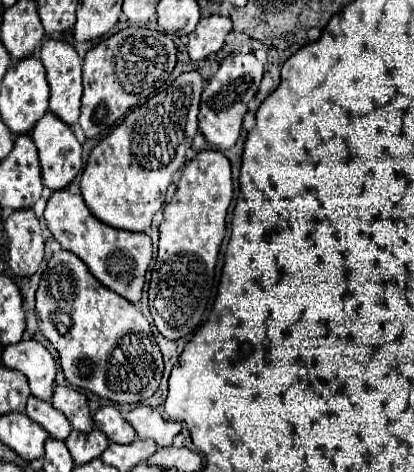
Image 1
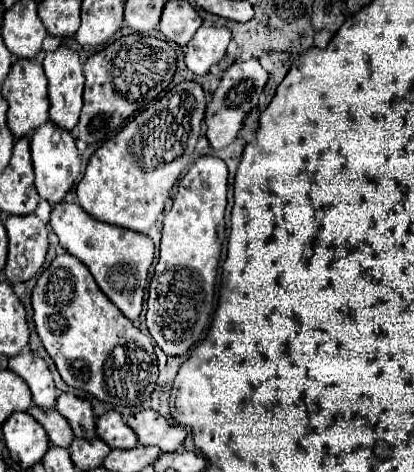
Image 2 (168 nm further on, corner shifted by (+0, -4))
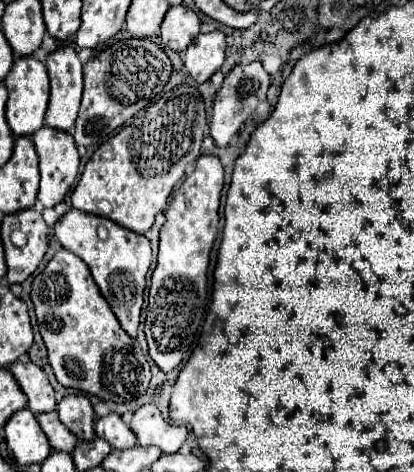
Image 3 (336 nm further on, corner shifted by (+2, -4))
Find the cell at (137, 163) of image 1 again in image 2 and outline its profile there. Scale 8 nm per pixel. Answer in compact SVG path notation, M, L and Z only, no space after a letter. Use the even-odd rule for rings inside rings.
M181 82L159 102L139 112L91 156L83 180L77 184L77 202L81 208L107 224L147 234L163 212L181 170L195 152L205 106L203 88L197 82Z

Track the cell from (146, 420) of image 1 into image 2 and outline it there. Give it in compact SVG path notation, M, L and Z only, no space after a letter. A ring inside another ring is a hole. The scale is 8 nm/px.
M141 410L137 414L131 414L127 424L137 434L139 444L159 446L161 452L175 452L183 444L185 436L187 436L185 428L169 424L155 410Z

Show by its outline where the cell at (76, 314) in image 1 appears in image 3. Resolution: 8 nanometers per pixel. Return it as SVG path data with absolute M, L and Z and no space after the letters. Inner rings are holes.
M61 248L45 270L33 278L31 302L59 384L111 402L129 402L145 394L151 380L147 356L135 350L133 338L117 324L115 314L79 256Z

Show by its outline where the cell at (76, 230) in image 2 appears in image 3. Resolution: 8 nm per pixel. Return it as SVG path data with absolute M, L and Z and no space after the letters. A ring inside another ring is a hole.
M69 210L55 226L55 236L63 248L77 254L91 270L95 284L99 286L103 298L109 302L113 314L117 316L121 328L135 338L139 328L139 316L143 306L145 274L151 266L151 244L145 236L135 234L127 228L101 216L93 216L81 210Z

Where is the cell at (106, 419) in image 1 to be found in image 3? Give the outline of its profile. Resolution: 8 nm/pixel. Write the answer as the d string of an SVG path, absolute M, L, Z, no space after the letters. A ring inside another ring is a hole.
M107 414L95 422L95 434L107 440L117 450L127 450L137 444L133 442L133 430L121 420L119 414Z

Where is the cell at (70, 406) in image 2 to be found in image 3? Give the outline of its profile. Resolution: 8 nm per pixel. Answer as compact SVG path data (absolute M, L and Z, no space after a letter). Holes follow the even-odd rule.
M83 394L65 396L57 404L57 412L59 412L59 420L79 440L93 440L95 438L95 430L93 430L93 422L95 422L93 406L91 406L91 402Z

